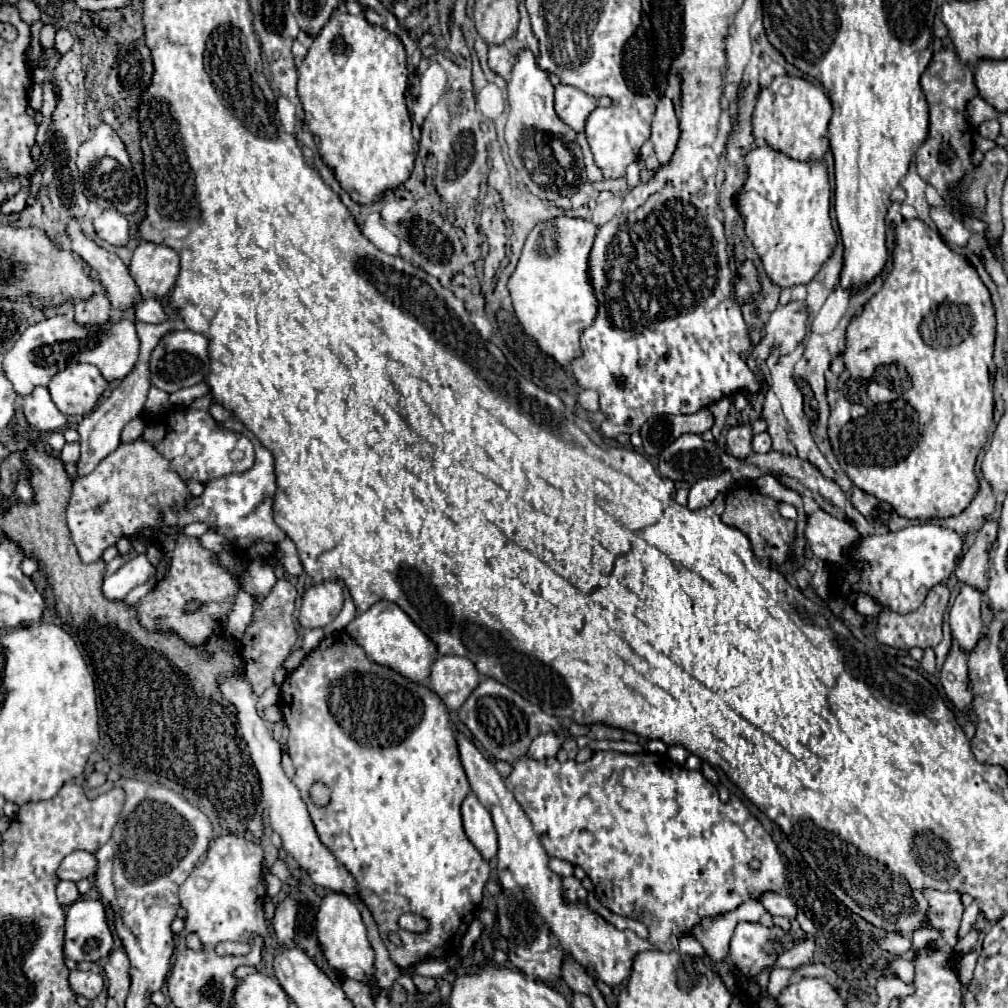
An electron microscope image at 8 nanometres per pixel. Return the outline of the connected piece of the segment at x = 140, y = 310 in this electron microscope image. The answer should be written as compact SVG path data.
M142 300L134 306L134 320L146 324L160 324L166 320L166 314L158 300Z

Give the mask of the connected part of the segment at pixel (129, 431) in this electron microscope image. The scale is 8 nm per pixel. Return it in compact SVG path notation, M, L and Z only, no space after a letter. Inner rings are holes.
M136 416L136 418L132 418L132 420L130 420L130 422L124 426L122 440L126 440L126 442L136 440L136 438L142 434L142 430L144 430L144 420L142 420L140 416Z

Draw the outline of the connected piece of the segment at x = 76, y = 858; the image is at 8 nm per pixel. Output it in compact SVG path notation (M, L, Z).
M76 850L72 854L68 854L60 868L56 870L56 878L58 880L72 880L78 882L82 878L90 878L96 872L96 858L90 852L82 852Z

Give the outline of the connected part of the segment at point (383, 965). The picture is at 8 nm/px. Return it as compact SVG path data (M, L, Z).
M346 894L346 896L348 896L348 898L360 908L360 914L362 914L364 926L366 926L366 930L368 930L370 944L372 944L372 948L374 948L374 952L376 952L376 974L374 974L376 982L374 982L374 986L392 986L392 984L396 982L396 978L398 978L402 972L400 972L398 966L390 960L388 950L384 948L384 942L380 940L380 934L378 934L376 922L372 920L370 910L362 904L362 900L360 900L358 896L354 896L354 894Z

